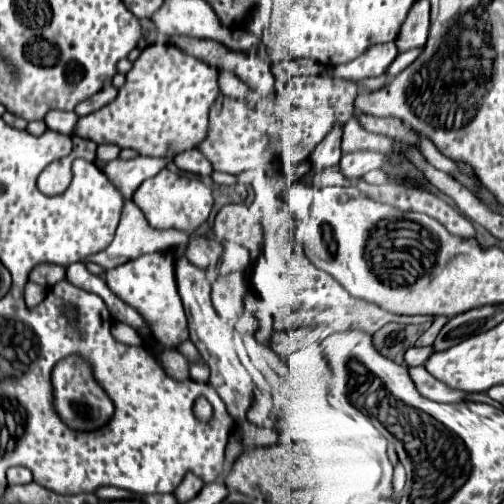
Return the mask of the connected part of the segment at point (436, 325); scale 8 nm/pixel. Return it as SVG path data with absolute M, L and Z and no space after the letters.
M436 317L436 319L434 319L434 323L432 323L432 325L430 325L430 328L420 336L415 346L424 347L433 345L444 323L448 323L448 319L446 319L446 317Z

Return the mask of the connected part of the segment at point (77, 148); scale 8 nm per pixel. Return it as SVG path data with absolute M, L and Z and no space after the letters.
M78 135L72 137L74 141L74 151L72 157L84 157L86 161L94 161L94 151L96 151L96 143L90 139L82 139Z

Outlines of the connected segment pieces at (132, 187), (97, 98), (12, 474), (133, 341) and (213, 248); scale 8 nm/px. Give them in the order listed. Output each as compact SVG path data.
M136 157L136 159L112 159L102 167L102 173L120 189L126 197L126 201L132 199L132 193L146 181L148 177L156 175L162 167L166 167L170 159L158 159L158 157Z
M110 85L108 89L102 89L100 93L92 95L88 101L80 103L74 111L76 111L78 115L88 115L88 113L92 113L92 111L96 111L96 109L100 109L100 107L104 107L104 105L112 103L112 99L116 99L116 95L118 95L116 87L112 87L112 85Z
M10 467L8 469L8 483L10 485L20 485L20 483L30 483L32 473L26 467Z
M124 323L113 325L111 333L114 335L114 337L116 337L116 339L120 339L122 343L130 343L130 345L142 345L140 335L138 335L138 333L136 333L132 327L129 327Z
M190 239L186 247L186 259L204 271L218 265L222 259L222 253L224 253L224 247L218 241L210 241L210 239Z

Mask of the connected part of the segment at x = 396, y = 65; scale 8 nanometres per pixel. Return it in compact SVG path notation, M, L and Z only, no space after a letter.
M416 47L416 49L408 49L408 51L404 51L404 53L400 53L398 57L396 57L396 61L388 67L388 75L390 77L394 77L394 75L398 75L402 69L406 69L418 55L422 53L422 47Z

